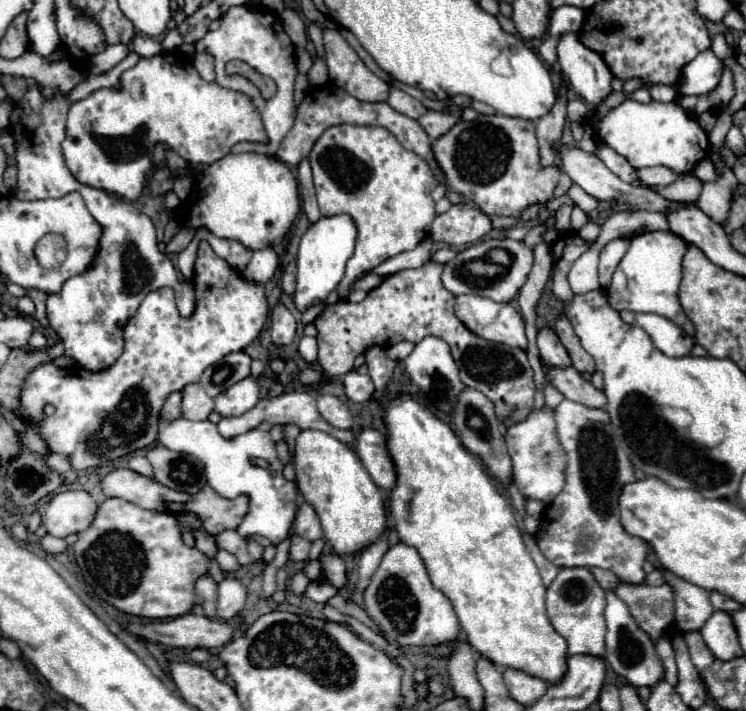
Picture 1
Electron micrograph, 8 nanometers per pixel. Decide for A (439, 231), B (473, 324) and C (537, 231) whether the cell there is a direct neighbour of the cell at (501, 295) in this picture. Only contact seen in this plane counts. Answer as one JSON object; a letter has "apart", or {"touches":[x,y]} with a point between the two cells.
{"A":{"touches":[471,245]},"B":{"touches":[484,296]},"C":{"touches":[525,245]}}

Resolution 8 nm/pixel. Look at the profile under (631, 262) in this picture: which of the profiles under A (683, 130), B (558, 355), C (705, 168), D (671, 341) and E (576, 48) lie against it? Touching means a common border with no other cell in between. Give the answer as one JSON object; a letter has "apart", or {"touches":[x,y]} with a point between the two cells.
{"A":"apart","B":"apart","C":"apart","D":{"touches":[661,316]},"E":"apart"}

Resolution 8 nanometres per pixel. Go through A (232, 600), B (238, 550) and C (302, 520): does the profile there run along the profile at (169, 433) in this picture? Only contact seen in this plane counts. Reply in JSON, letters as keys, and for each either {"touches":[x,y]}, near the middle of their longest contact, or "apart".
{"A":"apart","B":{"touches":[241,535]},"C":{"touches":[294,517]}}

